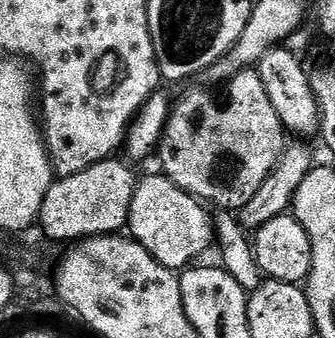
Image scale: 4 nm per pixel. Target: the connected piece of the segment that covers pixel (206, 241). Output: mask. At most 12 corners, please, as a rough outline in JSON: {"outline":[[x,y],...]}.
{"outline":[[163,175],[137,180],[126,229],[183,271],[214,245],[212,213]]}

